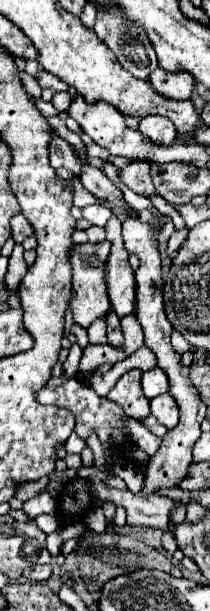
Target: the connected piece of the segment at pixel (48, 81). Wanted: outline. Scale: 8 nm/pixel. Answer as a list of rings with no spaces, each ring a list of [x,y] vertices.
[[[39,69],[39,73],[37,73],[37,83],[41,85],[41,91],[43,91],[41,99],[43,99],[43,101],[51,101],[53,93],[57,93],[57,91],[67,91],[67,89],[69,89],[59,77],[53,77],[53,75],[47,73],[45,69]]]

